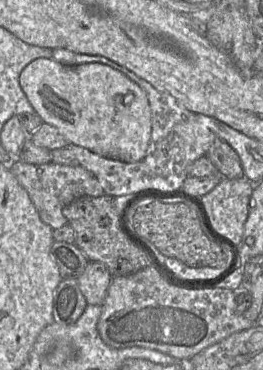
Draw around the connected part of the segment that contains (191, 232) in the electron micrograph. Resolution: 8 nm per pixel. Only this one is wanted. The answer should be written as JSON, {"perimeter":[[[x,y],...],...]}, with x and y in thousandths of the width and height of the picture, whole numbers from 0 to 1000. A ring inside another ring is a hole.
{"perimeter":[[[548,530],[483,554],[475,595],[490,616],[559,662],[582,662],[608,684],[677,697],[722,722],[852,727],[875,708],[875,673],[814,649],[783,619],[753,562],[715,541]]]}

